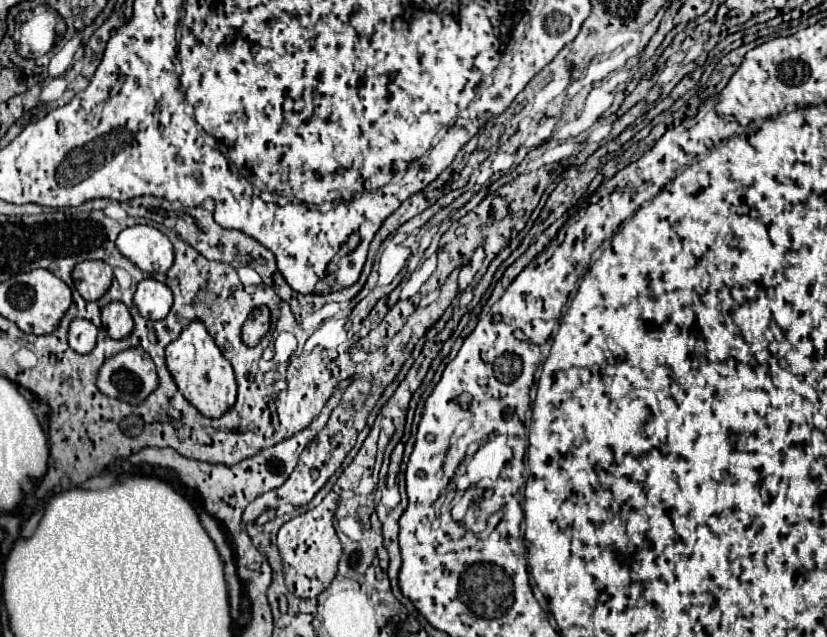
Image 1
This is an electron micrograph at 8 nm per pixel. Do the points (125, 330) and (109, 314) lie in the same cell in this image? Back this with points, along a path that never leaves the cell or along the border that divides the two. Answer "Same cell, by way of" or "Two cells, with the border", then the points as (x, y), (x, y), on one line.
Same cell, by way of (118, 324)

